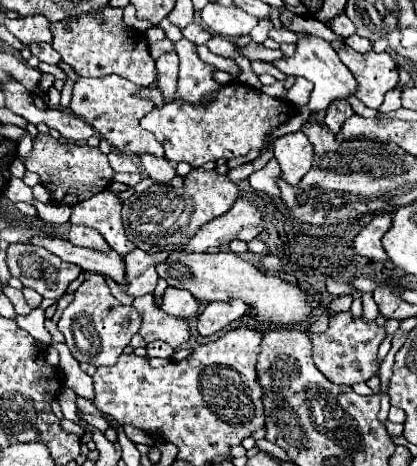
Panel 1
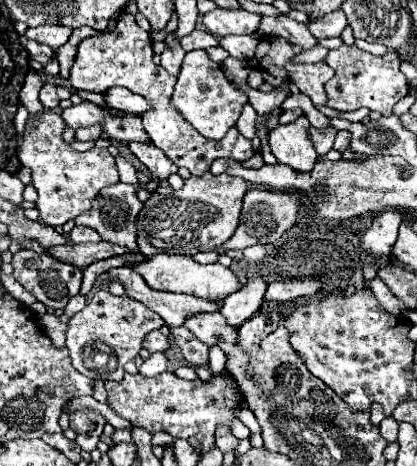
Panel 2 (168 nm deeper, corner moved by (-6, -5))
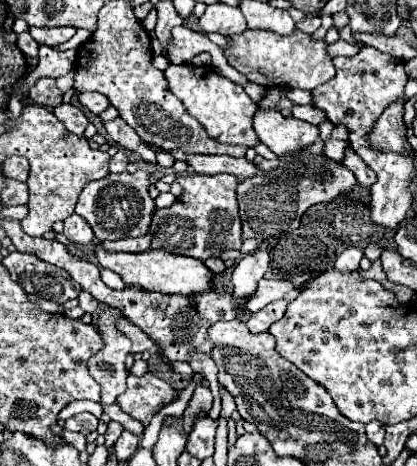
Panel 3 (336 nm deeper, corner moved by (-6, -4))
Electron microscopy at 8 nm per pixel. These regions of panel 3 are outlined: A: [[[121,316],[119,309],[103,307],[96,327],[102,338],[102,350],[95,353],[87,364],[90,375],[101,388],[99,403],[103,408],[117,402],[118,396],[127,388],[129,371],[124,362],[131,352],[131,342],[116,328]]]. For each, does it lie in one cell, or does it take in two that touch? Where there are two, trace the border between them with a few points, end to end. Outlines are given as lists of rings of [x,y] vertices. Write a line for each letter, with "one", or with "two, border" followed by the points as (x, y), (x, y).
A: one

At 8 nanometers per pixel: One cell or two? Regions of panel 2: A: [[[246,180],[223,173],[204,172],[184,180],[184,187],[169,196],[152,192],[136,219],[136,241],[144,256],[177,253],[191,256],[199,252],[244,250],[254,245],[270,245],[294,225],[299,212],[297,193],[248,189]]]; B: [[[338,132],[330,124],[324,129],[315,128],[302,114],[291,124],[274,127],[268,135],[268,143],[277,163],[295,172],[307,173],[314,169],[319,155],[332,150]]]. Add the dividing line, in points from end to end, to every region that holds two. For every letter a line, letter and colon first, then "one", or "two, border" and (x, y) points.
A: two, border (248, 189), (243, 196), (235, 230), (215, 249)
B: two, border (310, 125), (306, 131), (313, 147), (319, 154)

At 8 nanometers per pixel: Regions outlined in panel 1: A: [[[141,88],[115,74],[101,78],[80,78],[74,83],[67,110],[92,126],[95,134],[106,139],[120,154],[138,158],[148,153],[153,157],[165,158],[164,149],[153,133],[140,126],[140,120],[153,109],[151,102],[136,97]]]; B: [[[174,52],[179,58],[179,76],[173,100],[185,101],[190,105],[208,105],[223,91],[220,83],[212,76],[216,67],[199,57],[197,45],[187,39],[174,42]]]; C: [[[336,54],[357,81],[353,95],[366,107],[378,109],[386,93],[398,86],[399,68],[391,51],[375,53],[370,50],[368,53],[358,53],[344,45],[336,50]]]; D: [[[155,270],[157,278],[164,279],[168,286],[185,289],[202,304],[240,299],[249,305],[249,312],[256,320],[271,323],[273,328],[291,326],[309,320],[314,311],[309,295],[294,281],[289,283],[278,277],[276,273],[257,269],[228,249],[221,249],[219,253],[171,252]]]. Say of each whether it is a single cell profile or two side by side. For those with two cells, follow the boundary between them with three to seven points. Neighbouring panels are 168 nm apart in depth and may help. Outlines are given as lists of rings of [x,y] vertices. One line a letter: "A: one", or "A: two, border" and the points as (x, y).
A: one
B: one
C: one
D: one

